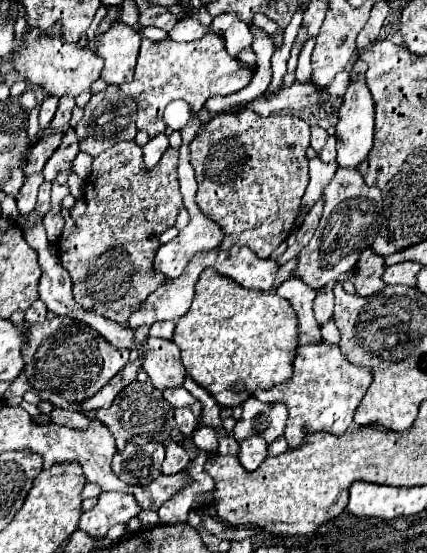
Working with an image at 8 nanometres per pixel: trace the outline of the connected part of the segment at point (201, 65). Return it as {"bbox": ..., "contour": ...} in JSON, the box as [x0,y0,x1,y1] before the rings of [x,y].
{"bbox":[120,34,252,138],"contour":[[[206,34],[202,40],[196,42],[174,42],[170,38],[162,42],[150,42],[142,38],[142,48],[134,72],[134,80],[130,84],[120,86],[124,94],[132,96],[138,104],[138,130],[144,130],[150,138],[162,134],[166,124],[162,120],[164,108],[172,100],[188,102],[192,112],[202,110],[204,102],[212,96],[228,96],[242,90],[252,80],[252,69],[249,66],[232,60],[226,50],[224,42],[218,34]]]}

